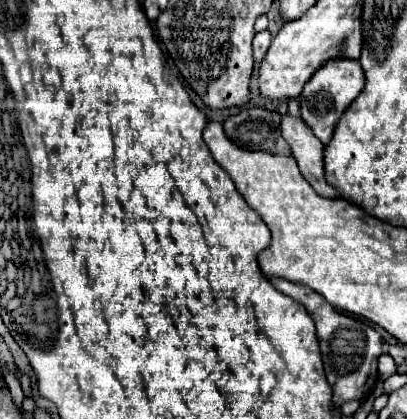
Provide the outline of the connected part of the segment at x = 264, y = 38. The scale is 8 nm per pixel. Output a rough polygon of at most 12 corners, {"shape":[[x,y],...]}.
{"shape":[[259,31],[253,39],[253,57],[261,61],[269,49],[271,33]]}

